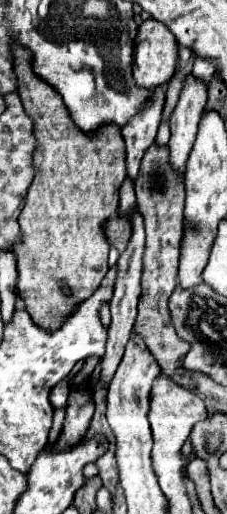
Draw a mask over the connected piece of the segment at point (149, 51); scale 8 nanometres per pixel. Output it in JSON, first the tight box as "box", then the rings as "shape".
{"box":[134,19,178,89],"shape":[[[148,19],[140,25],[134,45],[134,79],[144,89],[156,89],[168,83],[176,71],[178,43],[172,31]]]}

